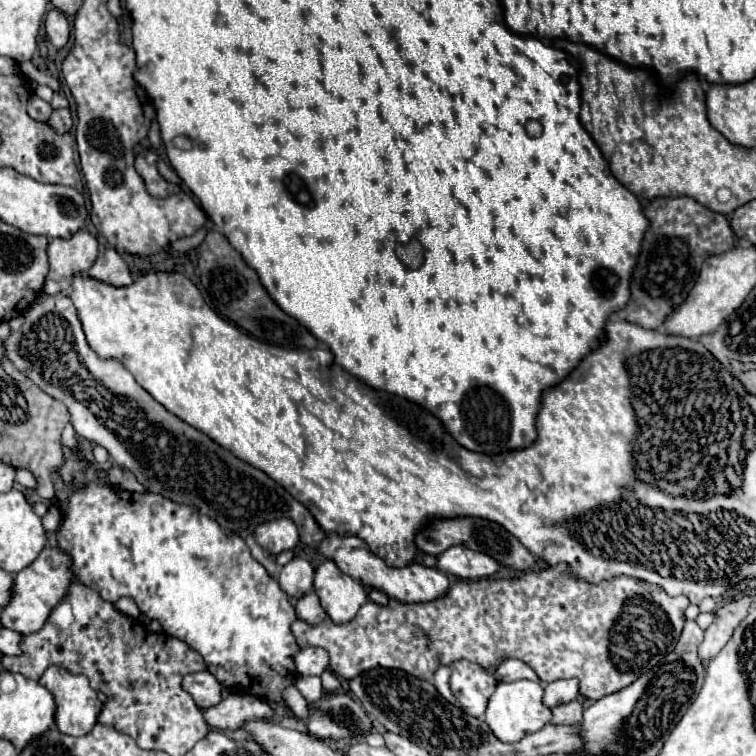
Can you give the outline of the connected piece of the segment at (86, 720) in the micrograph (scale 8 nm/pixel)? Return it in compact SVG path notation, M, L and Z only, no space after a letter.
M49 666L45 674L39 678L39 684L45 686L53 696L55 696L55 724L63 734L71 736L83 736L89 730L93 730L97 716L101 712L101 702L97 698L97 692L89 686L89 680L83 674L71 674L63 666Z

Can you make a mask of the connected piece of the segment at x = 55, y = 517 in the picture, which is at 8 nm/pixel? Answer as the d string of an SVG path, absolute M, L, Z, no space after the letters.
M51 506L51 508L47 510L47 514L43 516L43 526L45 526L47 532L55 532L59 524L61 524L61 512L59 512L59 508Z

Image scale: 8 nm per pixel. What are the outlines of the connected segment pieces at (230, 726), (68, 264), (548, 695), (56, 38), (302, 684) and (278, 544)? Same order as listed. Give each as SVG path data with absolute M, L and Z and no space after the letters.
M229 694L215 708L203 710L203 716L209 726L219 730L237 732L243 730L251 720L271 720L275 716L273 708L251 694Z
M79 230L71 238L53 238L47 248L51 268L43 290L47 294L69 292L71 276L91 268L97 258L97 248L97 238L87 230Z
M567 678L567 680L555 680L545 686L545 696L543 704L553 708L565 702L573 702L579 696L579 682L577 678Z
M55 8L49 10L47 18L45 18L45 32L47 32L49 42L55 48L63 48L69 40L69 22L67 22L65 14Z
M299 676L295 686L305 696L307 702L319 702L323 698L323 688L321 688L319 676Z
M277 518L273 522L263 522L257 526L255 540L269 554L281 554L299 544L299 534L291 518Z

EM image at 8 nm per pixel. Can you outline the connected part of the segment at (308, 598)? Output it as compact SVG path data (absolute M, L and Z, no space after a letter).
M315 592L305 594L305 596L297 602L295 610L297 610L297 616L299 616L301 620L305 620L307 624L321 624L321 622L327 618L327 612L325 612L323 606L319 604L319 598L317 598Z

